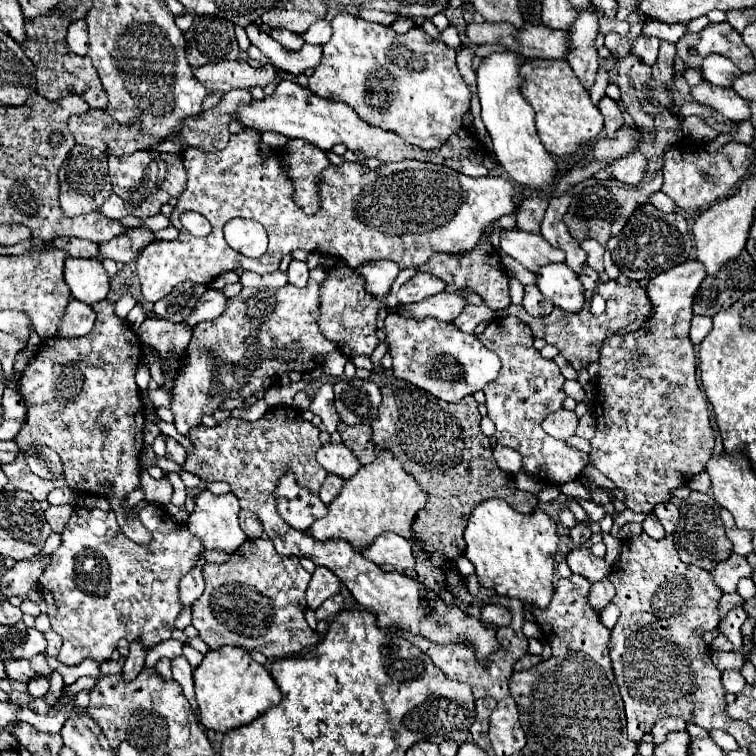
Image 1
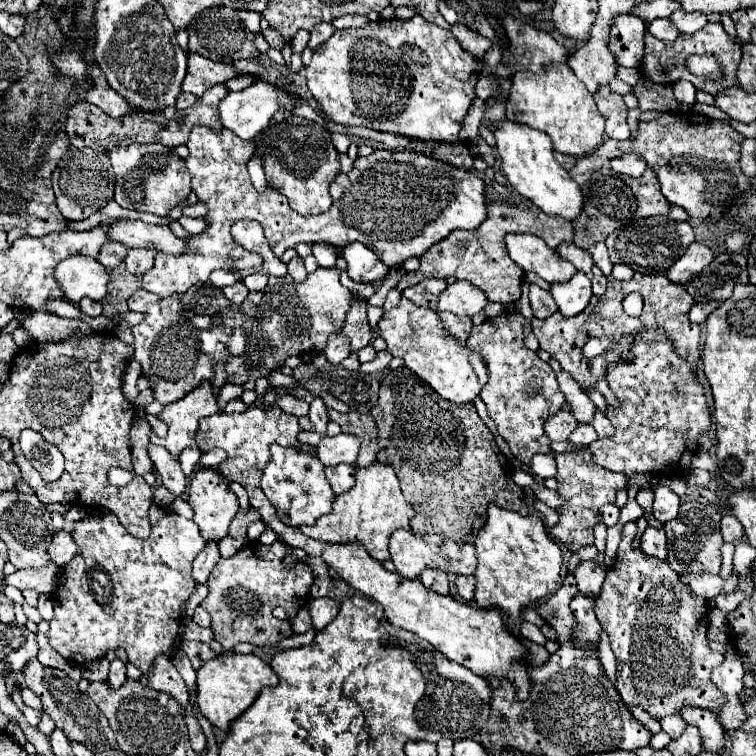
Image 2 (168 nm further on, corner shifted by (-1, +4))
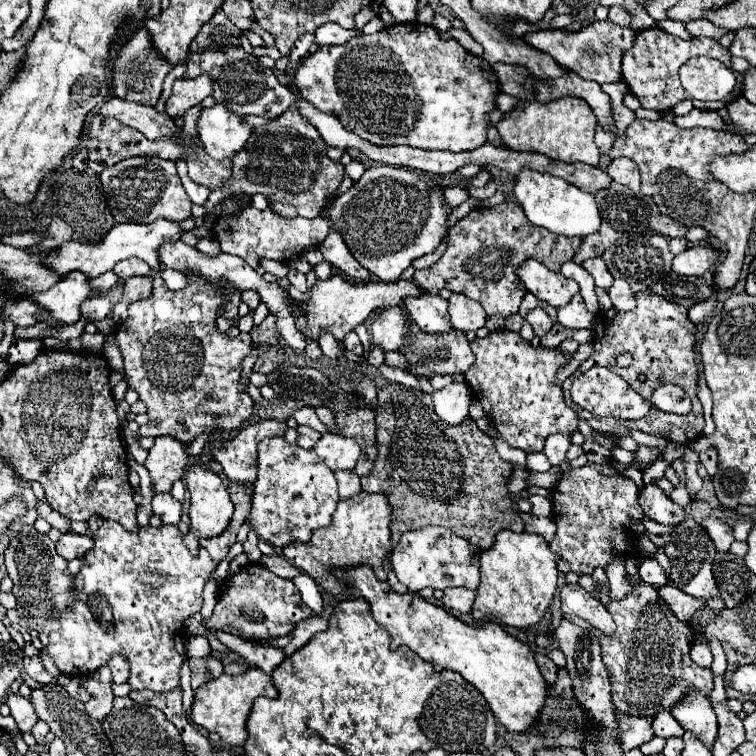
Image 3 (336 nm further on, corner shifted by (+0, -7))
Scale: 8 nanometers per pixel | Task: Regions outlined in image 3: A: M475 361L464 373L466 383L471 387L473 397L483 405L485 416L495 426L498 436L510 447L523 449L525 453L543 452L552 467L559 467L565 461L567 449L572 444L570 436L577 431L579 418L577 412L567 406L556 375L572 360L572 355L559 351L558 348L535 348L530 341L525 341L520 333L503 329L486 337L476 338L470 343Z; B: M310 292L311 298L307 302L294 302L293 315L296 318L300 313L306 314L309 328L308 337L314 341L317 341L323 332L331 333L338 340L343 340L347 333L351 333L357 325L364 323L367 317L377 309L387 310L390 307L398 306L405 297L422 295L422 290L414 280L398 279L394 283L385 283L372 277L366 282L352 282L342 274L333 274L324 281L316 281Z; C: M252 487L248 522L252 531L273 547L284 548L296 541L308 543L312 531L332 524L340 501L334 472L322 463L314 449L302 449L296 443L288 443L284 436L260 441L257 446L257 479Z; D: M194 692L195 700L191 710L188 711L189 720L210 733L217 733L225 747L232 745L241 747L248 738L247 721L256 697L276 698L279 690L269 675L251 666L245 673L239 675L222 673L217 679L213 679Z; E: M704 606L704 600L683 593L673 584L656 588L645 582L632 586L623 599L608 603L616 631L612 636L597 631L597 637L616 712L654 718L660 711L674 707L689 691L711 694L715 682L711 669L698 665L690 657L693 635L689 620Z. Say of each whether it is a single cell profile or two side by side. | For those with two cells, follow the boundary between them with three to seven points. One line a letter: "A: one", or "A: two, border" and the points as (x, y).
A: two, border (570, 435), (562, 432), (551, 434), (544, 441), (542, 451)
B: one
C: one
D: one
E: two, border (658, 588), (658, 596), (669, 609), (681, 621), (689, 624)

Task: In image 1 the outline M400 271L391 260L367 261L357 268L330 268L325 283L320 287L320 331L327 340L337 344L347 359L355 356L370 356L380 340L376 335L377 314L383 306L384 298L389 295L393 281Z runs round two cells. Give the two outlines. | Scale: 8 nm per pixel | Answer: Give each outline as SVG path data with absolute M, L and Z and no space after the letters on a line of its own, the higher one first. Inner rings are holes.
M391 260L367 261L355 268L355 272L364 278L365 290L382 300L389 295L399 271L399 266Z
M330 268L325 283L320 287L320 331L327 340L337 344L337 349L343 352L347 359L355 356L370 356L377 348L380 340L376 335L377 314L383 306L383 300L375 298L364 288L364 278L355 269Z

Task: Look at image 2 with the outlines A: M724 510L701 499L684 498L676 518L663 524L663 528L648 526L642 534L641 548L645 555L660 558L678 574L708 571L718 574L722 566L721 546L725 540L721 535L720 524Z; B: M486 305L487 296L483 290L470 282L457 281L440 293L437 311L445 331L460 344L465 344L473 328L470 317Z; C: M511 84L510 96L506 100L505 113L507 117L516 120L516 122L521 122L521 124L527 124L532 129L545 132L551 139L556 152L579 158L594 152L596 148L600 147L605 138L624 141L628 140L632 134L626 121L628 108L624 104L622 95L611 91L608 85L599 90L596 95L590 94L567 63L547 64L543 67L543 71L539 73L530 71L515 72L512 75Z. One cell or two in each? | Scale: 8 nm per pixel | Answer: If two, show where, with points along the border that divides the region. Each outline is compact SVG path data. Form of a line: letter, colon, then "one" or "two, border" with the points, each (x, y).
A: two, border (663, 527), (666, 537), (665, 559)
B: two, border (439, 312), (447, 310), (459, 315), (470, 316)
C: two, border (593, 95), (594, 103), (604, 120), (604, 134), (606, 137)

